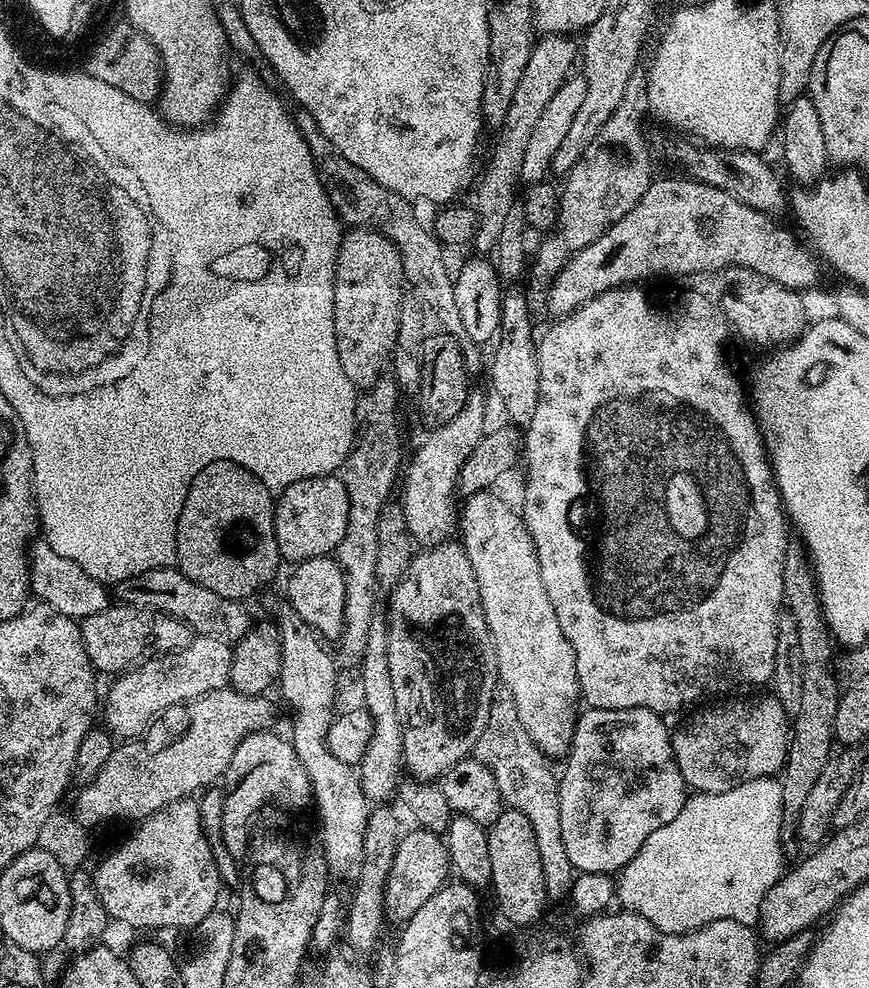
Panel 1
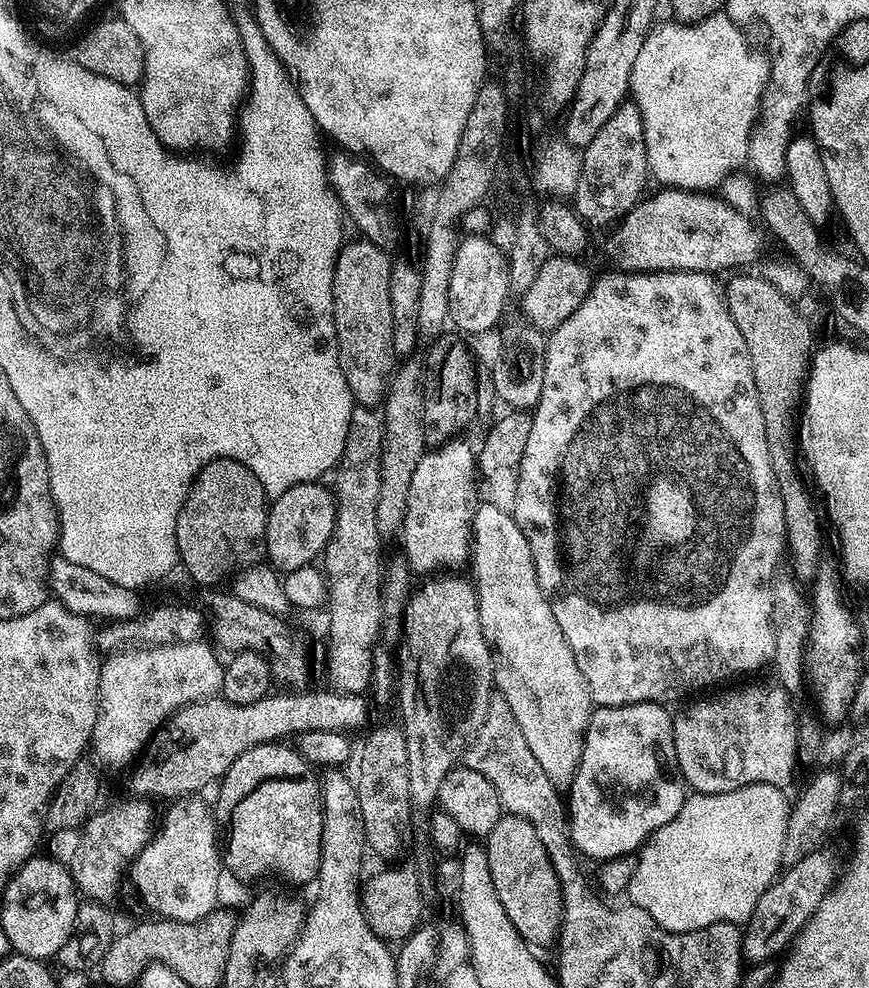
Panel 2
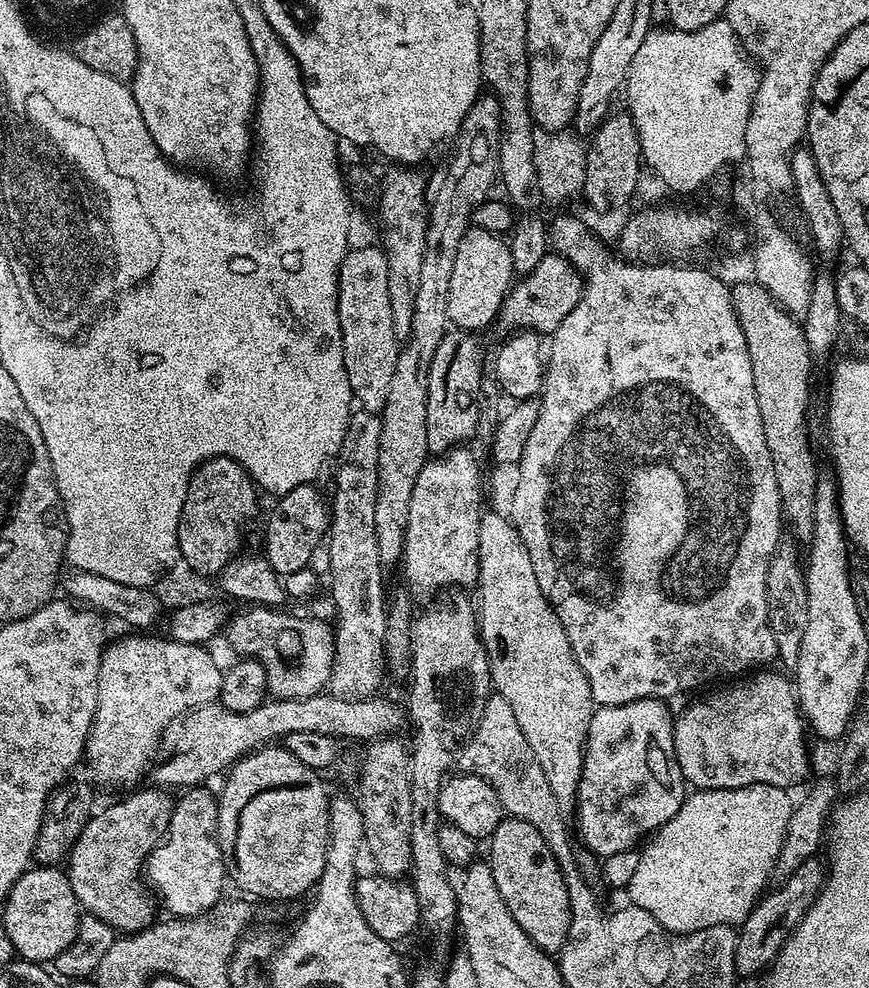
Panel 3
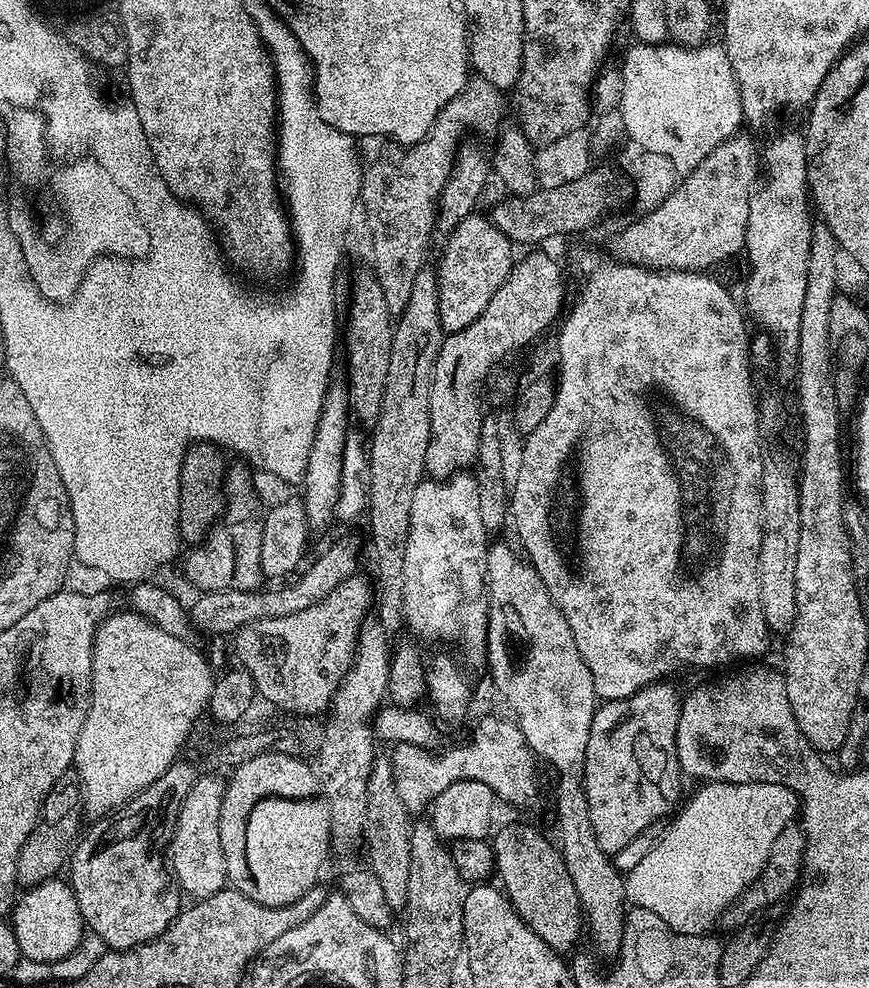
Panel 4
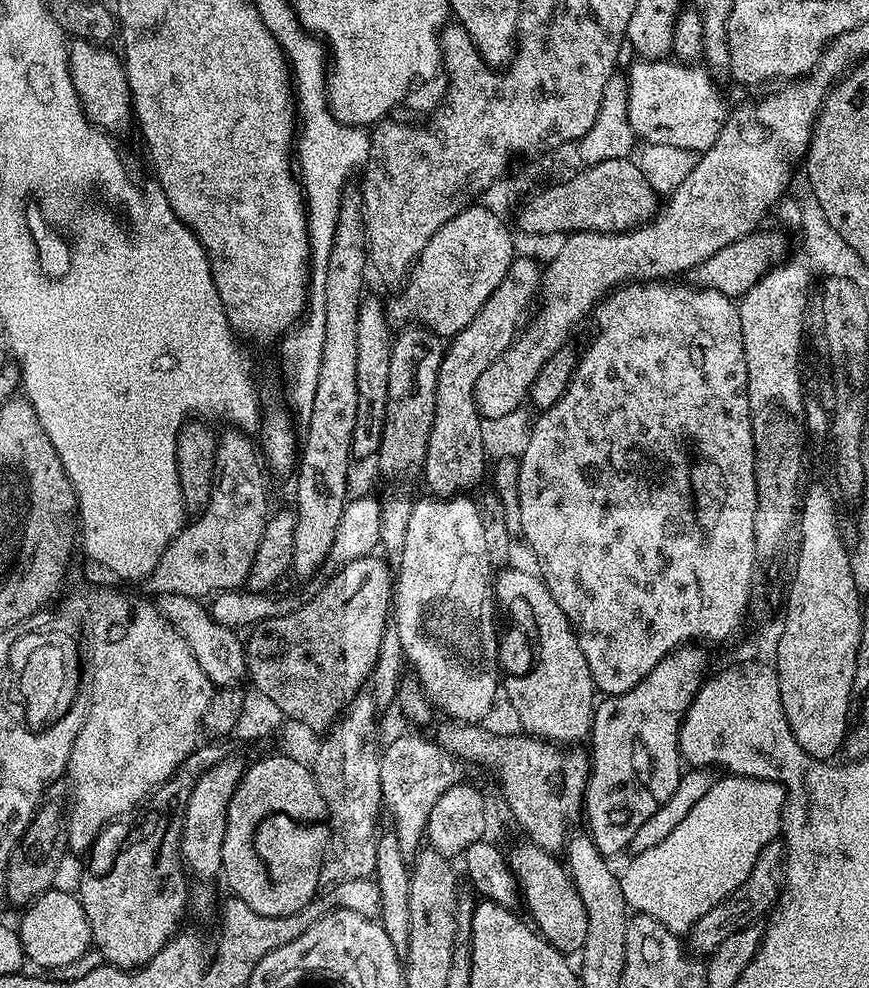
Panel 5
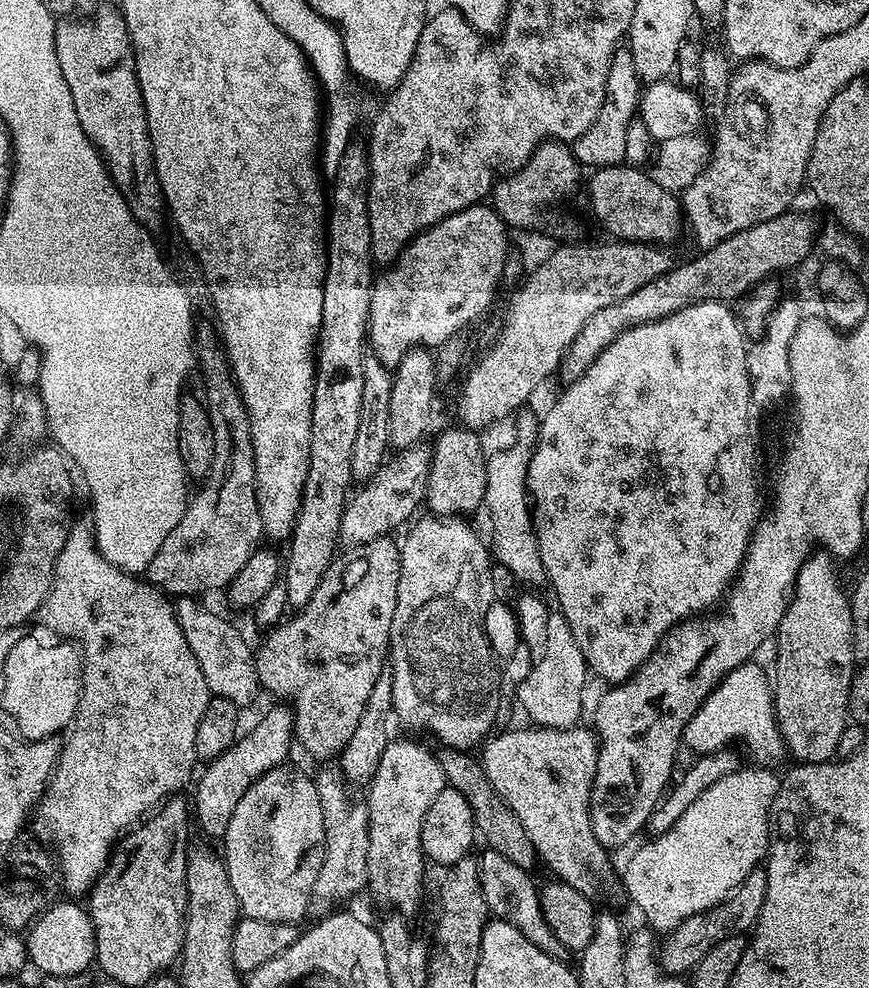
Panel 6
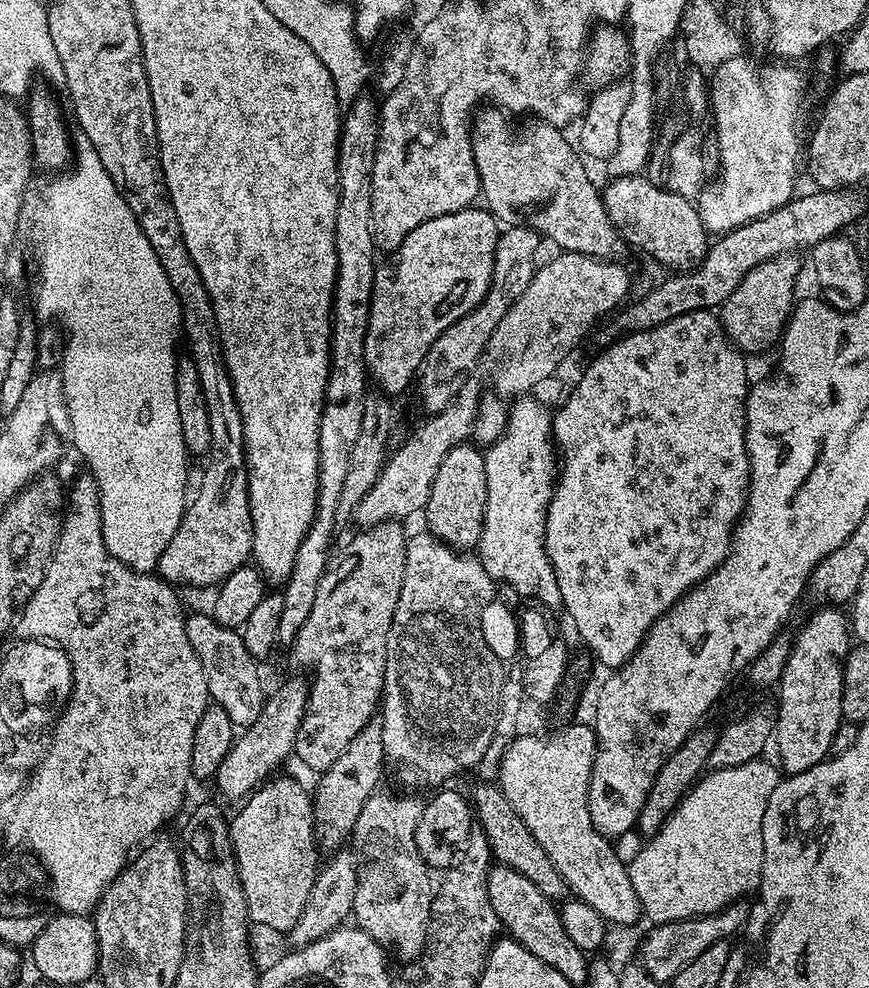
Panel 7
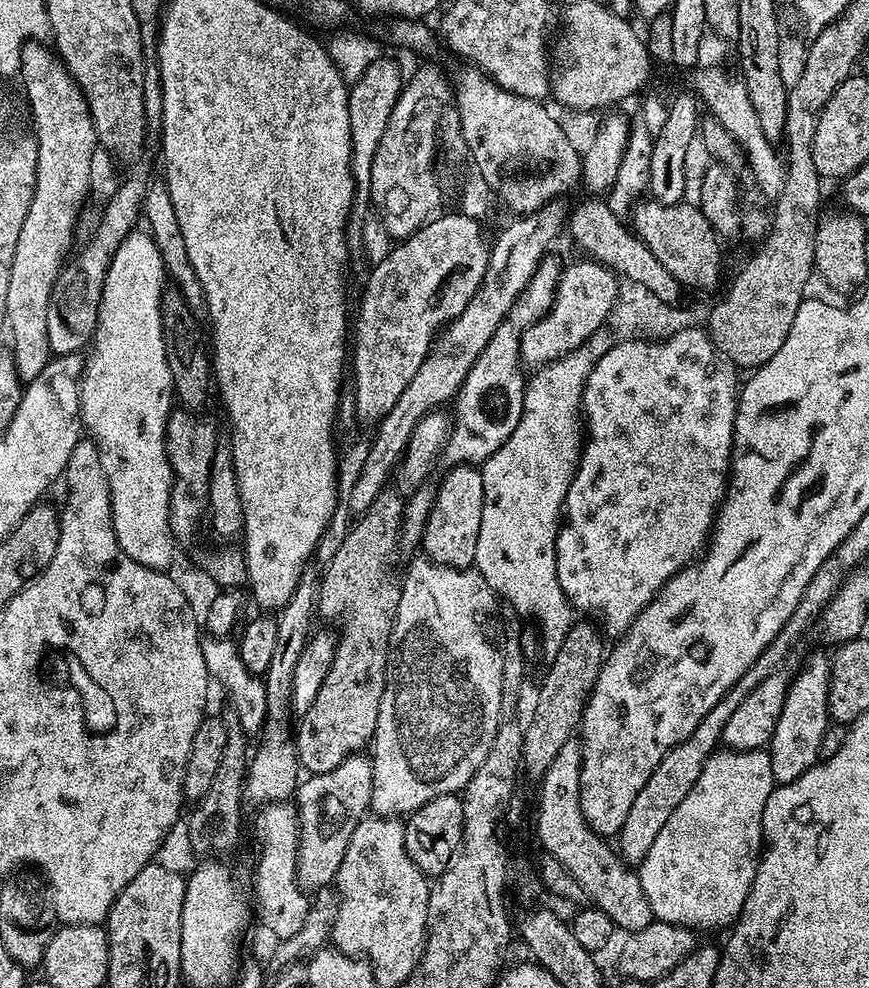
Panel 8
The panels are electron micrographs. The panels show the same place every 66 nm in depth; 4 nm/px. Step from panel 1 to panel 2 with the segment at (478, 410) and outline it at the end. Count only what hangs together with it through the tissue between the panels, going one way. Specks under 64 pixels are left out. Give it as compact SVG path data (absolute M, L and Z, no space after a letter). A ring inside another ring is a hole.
M453 438L437 444L431 450L425 451L424 457L414 470L414 478L410 478L410 494L406 502L406 514L402 525L404 532L404 547L402 553L408 559L413 573L433 573L442 570L446 564L460 564L469 559L472 542L472 519L476 513L478 497L476 484L478 480L478 452L470 441L465 438Z

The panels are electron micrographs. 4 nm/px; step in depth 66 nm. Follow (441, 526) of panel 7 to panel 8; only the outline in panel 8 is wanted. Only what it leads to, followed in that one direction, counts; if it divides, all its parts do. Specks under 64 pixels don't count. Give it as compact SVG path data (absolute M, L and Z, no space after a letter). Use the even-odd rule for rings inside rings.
M458 464L447 469L448 473L440 480L440 485L435 485L434 495L436 501L434 506L430 510L428 515L428 521L424 523L424 538L422 541L422 552L429 560L433 560L435 564L441 564L442 566L450 566L451 568L470 568L475 565L476 551L478 550L478 530L482 530L482 506L484 505L484 487L482 486L482 474L480 468L470 464Z

